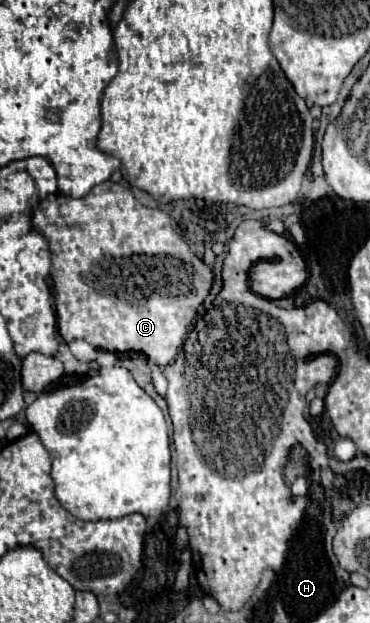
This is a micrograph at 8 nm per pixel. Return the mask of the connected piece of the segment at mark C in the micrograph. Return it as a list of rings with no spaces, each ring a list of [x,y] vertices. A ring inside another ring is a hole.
[[[104,181],[80,199],[62,193],[48,195],[36,209],[32,225],[50,243],[58,331],[66,343],[84,339],[110,353],[146,353],[160,367],[174,361],[190,325],[196,321],[198,307],[210,293],[214,271],[172,231],[170,217],[164,211],[142,207],[126,185]]]

